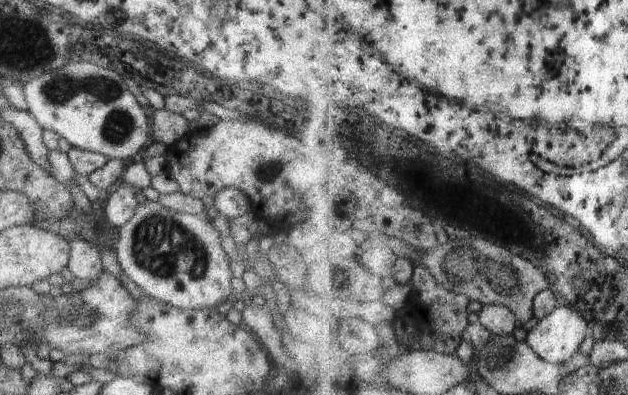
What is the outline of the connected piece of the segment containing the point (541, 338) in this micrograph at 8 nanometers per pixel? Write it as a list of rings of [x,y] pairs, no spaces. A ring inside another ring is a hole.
[[[559,307],[544,320],[540,320],[534,329],[528,332],[527,341],[545,361],[552,364],[563,364],[581,352],[584,341],[592,332],[593,329],[588,325],[588,321],[578,311],[568,309],[568,307]]]

